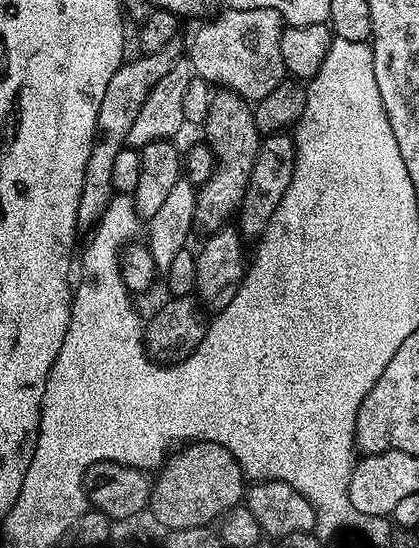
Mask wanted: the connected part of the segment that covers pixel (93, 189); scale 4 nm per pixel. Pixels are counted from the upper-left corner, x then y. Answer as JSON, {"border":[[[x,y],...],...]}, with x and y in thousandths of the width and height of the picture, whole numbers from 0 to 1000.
{"border":[[[427,73],[401,75],[377,93],[325,100],[325,106],[298,109],[296,117],[272,130],[263,151],[253,159],[253,173],[243,173],[243,188],[234,195],[234,224],[229,226],[229,257],[215,276],[215,290],[205,290],[205,319],[196,327],[196,356],[186,363],[186,400],[181,416],[191,422],[210,422],[229,409],[229,401],[253,385],[253,378],[267,369],[272,347],[272,288],[282,276],[291,276],[305,265],[310,232],[320,232],[320,217],[329,217],[329,203],[339,203],[339,188],[358,173],[358,166],[415,122],[420,111],[432,109]]]}

